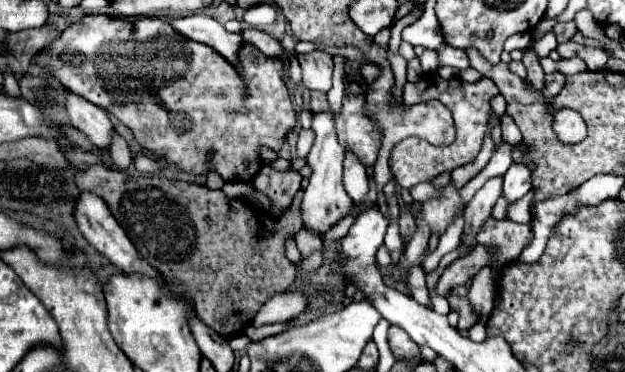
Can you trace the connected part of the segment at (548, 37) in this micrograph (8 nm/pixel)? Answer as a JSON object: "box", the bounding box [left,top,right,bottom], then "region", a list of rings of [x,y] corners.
{"box":[535,30,557,56],"region":[[[551,30],[551,32],[547,32],[545,34],[545,38],[541,38],[541,42],[539,44],[535,44],[537,46],[537,54],[541,56],[547,56],[551,50],[555,50],[555,46],[557,46],[557,38],[555,38],[555,32]]]}

